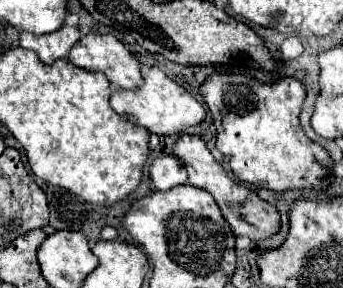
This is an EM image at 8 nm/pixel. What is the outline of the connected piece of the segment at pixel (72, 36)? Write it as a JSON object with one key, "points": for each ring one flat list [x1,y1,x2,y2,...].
{"points":[[64,26,52,34,42,34,42,36,34,36,28,32,20,34,20,46,26,50,34,50,40,62,44,64,68,58,70,50,78,44,78,40,80,40,80,30,72,26]]}

